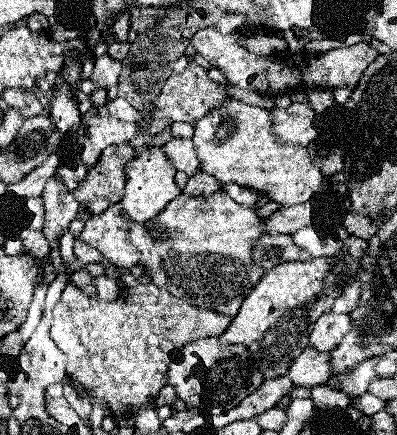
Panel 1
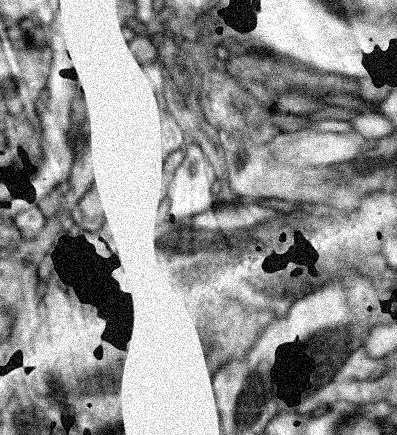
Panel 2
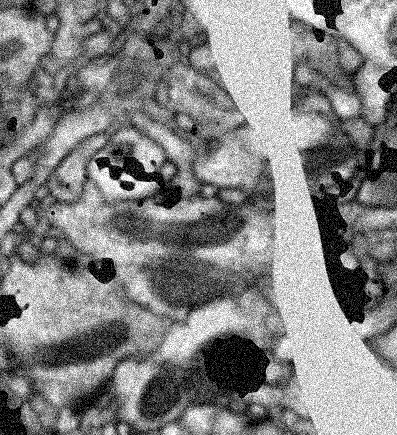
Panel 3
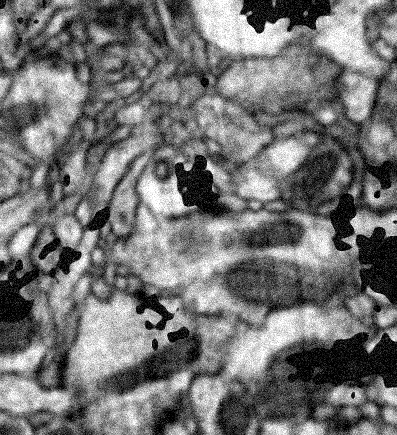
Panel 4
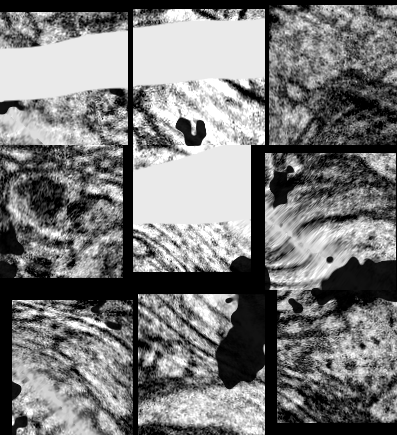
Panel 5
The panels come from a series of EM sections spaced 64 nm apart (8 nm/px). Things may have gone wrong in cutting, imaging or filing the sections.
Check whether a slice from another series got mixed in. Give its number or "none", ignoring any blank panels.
5

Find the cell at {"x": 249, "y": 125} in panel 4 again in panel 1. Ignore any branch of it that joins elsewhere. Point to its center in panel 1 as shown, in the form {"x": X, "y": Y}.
{"x": 187, "y": 97}

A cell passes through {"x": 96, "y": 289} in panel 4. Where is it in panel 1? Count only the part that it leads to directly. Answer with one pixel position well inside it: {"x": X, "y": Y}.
{"x": 85, "y": 282}

